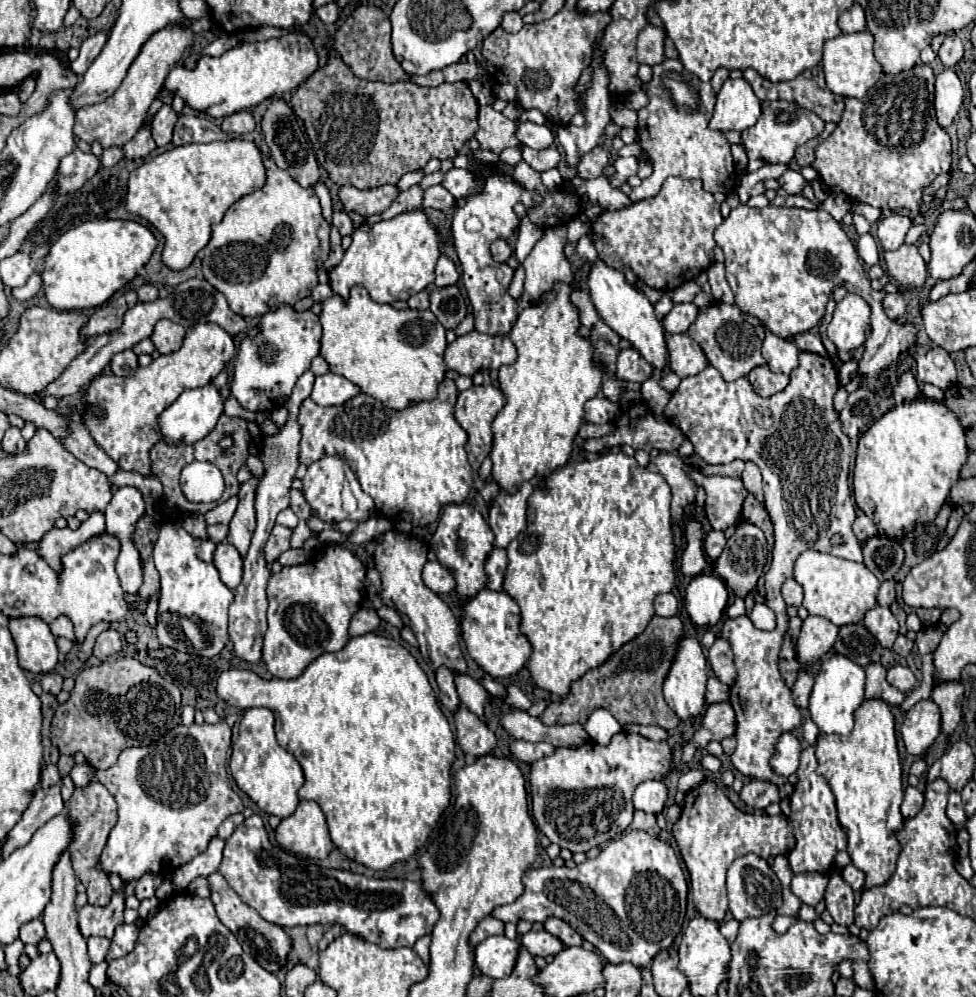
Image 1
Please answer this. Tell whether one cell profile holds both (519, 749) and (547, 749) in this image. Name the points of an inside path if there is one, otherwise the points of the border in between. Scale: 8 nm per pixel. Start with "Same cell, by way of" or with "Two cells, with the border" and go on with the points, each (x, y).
Same cell, by way of (536, 756), (542, 747)

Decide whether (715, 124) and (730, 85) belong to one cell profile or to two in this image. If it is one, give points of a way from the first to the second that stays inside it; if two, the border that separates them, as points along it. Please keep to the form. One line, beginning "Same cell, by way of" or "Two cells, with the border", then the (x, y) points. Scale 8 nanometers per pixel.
Same cell, by way of (727, 109)

